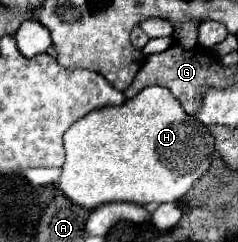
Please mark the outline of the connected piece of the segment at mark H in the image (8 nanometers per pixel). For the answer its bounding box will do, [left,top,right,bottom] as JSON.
[56,87,214,209]

